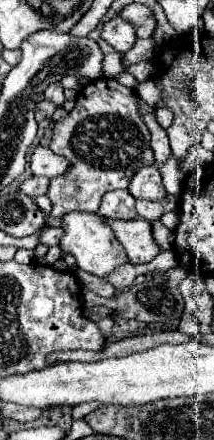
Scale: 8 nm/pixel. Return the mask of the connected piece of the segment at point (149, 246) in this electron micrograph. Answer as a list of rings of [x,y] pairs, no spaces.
[[[105,219],[105,223],[113,229],[119,243],[127,249],[129,261],[133,265],[149,263],[159,255],[159,247],[153,241],[151,235],[151,223],[145,219],[133,219],[133,221],[117,221],[117,219]]]

